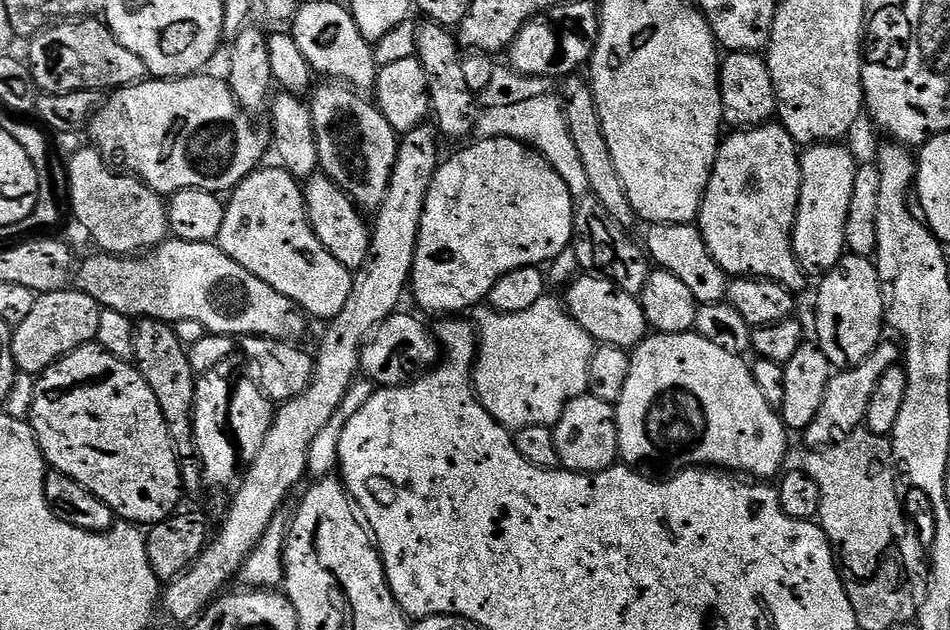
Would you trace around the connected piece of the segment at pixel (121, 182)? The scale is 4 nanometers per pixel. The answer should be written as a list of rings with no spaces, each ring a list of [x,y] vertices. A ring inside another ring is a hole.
[[[87,146],[81,152],[76,152],[72,156],[72,161],[68,164],[68,192],[72,195],[72,212],[76,215],[76,220],[85,228],[86,231],[92,235],[92,240],[97,244],[97,249],[103,250],[108,254],[136,254],[141,250],[151,250],[157,248],[159,244],[164,243],[165,240],[169,239],[170,229],[168,226],[168,209],[166,207],[165,201],[157,194],[154,190],[147,188],[137,176],[131,174],[123,174],[124,176],[119,176],[116,172],[111,172],[109,161],[105,160],[99,152],[96,151],[95,147]]]

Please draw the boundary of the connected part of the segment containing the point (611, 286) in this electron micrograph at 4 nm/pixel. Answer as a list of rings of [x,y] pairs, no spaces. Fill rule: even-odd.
[[[580,274],[567,285],[567,288],[568,314],[574,317],[578,326],[582,326],[582,330],[591,334],[593,340],[600,344],[613,344],[632,350],[649,335],[650,327],[644,316],[641,301],[626,294],[626,290],[622,290],[612,280],[595,274]]]

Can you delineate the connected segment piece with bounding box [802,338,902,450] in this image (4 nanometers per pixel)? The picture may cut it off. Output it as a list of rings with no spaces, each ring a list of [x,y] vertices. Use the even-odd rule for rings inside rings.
[[[888,338],[881,339],[875,350],[858,366],[833,371],[830,382],[826,386],[826,394],[822,398],[822,407],[814,414],[814,422],[803,429],[802,436],[809,449],[828,448],[831,444],[842,442],[851,432],[857,431],[864,424],[866,410],[870,410],[870,398],[882,374],[890,370],[892,364],[901,363],[902,348],[899,343],[891,344]]]

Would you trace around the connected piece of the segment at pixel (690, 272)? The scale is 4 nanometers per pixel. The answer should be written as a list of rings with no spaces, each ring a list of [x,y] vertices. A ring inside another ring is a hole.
[[[695,223],[653,224],[647,230],[649,232],[646,251],[651,263],[657,269],[674,274],[694,294],[698,305],[719,304],[727,297],[730,277],[722,270],[722,266],[718,266],[718,262],[714,262],[704,241],[704,235]]]

